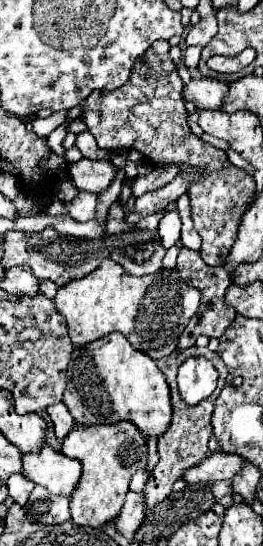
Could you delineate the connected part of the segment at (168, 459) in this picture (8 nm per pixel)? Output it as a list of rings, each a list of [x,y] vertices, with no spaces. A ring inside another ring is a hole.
[[[191,346],[191,348],[179,350],[179,352],[175,350],[171,356],[157,360],[157,366],[159,366],[159,370],[165,374],[167,384],[169,384],[169,388],[171,388],[173,418],[171,418],[169,428],[157,438],[157,446],[159,446],[159,462],[157,462],[157,466],[155,466],[155,470],[153,470],[153,476],[149,478],[149,482],[147,482],[145,488],[143,488],[147,510],[153,508],[157,502],[161,502],[165,496],[171,494],[171,486],[173,486],[173,482],[175,482],[185,470],[189,470],[191,466],[197,466],[199,462],[203,462],[203,460],[207,458],[207,452],[209,452],[207,442],[209,442],[209,434],[211,434],[211,412],[213,412],[215,398],[217,398],[219,392],[223,390],[223,386],[225,386],[225,378],[227,378],[227,366],[225,366],[223,360],[219,358],[219,354],[217,354],[217,352],[211,352],[209,348],[197,348],[197,346]],[[191,354],[199,354],[199,356],[209,358],[209,360],[213,362],[213,366],[217,368],[219,376],[221,376],[221,382],[217,382],[215,392],[213,392],[209,398],[201,400],[197,406],[189,406],[189,404],[185,404],[185,402],[181,400],[179,390],[177,390],[177,380],[175,380],[175,376],[177,376],[177,366],[179,366],[183,360],[187,360]]]

